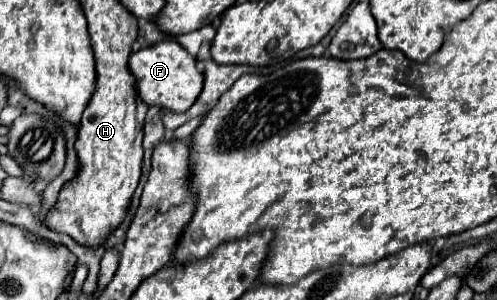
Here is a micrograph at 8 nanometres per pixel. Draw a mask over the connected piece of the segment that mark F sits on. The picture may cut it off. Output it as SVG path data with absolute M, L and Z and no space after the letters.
M163 39L161 43L135 51L129 57L129 69L137 79L139 97L147 105L155 105L167 111L187 111L203 89L203 75L197 71L195 59L175 39Z

